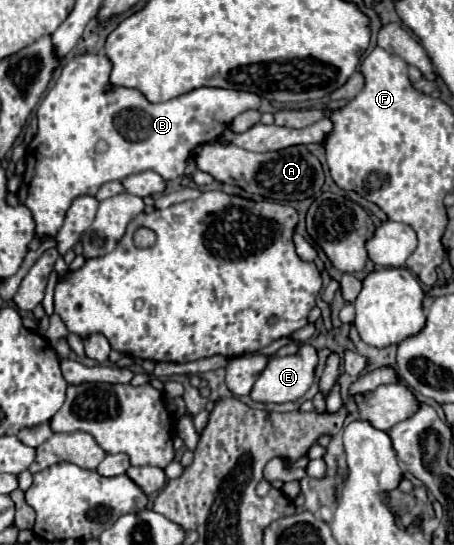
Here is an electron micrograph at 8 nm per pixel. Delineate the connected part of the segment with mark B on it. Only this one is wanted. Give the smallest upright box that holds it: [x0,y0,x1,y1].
[17,55,261,237]

